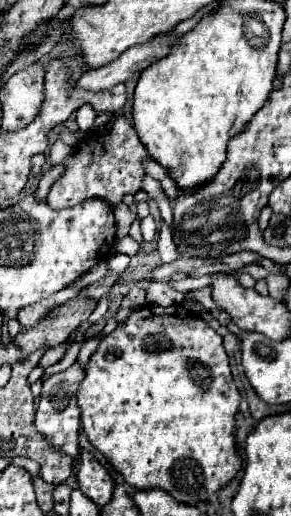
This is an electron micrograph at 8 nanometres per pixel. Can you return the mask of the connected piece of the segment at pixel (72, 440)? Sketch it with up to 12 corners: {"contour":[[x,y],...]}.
{"contour":[[85,368],[51,374],[35,426],[61,452],[79,452],[77,390]]}

